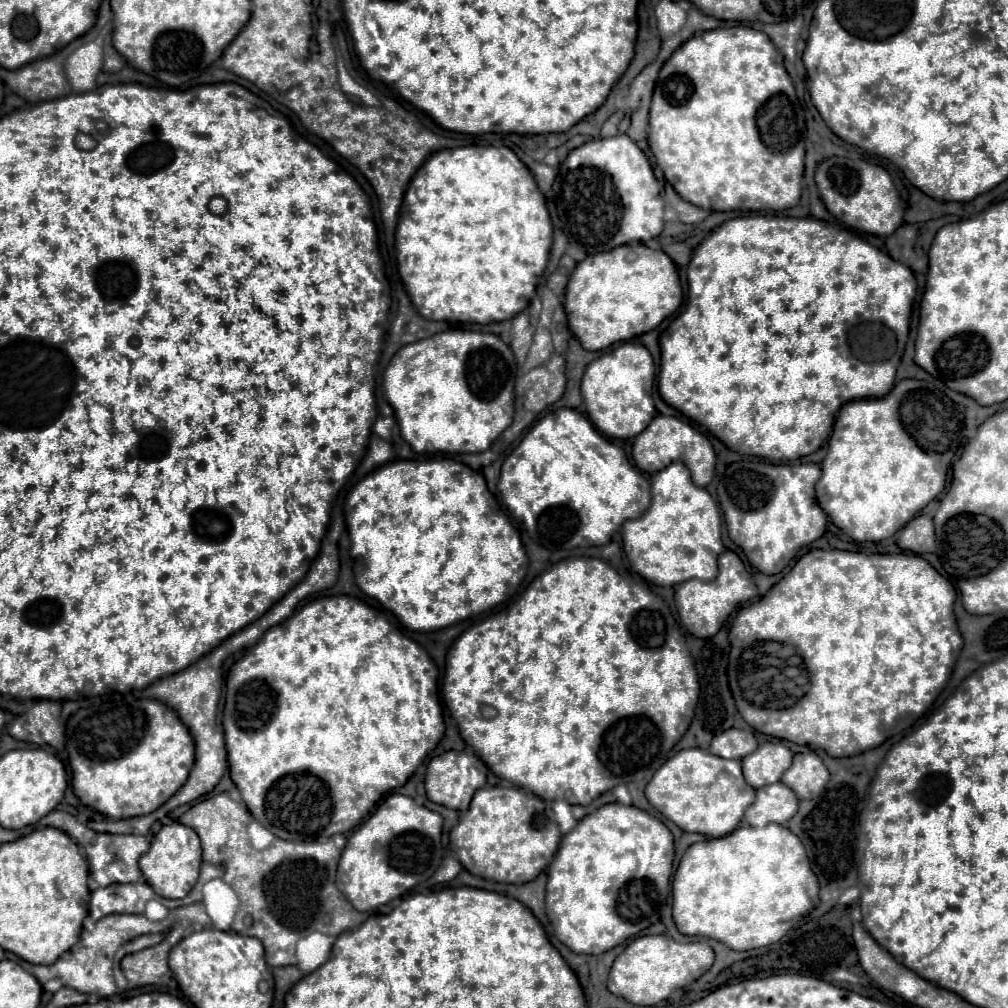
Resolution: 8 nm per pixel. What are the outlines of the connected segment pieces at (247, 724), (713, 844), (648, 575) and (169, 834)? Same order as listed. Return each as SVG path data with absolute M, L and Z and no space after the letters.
M347 595L329 596L309 601L307 606L297 610L291 618L269 628L263 638L249 648L227 674L227 698L223 708L223 730L227 744L227 760L231 778L241 792L253 818L263 824L269 832L291 842L325 842L333 834L349 832L361 822L371 808L381 800L387 790L401 788L425 756L439 744L445 732L441 706L437 700L437 666L431 656L411 638L403 636L383 612L363 604L357 598Z
M767 824L763 828L741 826L741 828L733 830L731 834L723 836L723 838L709 838L709 840L691 844L685 850L685 854L683 854L683 858L681 858L681 862L679 862L677 870L675 870L671 892L673 892L673 920L675 920L675 926L677 926L677 930L681 934L685 934L685 936L713 938L713 940L719 940L721 944L729 946L731 950L753 950L753 948L763 948L763 946L769 946L773 942L779 942L793 928L793 924L795 924L797 918L807 916L811 910L815 910L819 906L819 882L817 882L815 872L811 870L807 852L805 852L801 840L789 828L785 828L781 824Z
M673 462L669 468L657 472L651 482L651 506L649 510L623 524L623 550L631 562L631 568L643 576L647 582L657 586L675 586L691 578L713 580L717 576L717 556L723 552L721 542L721 514L705 488L699 488L691 482L691 474L681 462Z
M179 822L163 826L151 842L151 850L139 860L139 868L147 884L163 898L185 898L197 882L199 866L201 866L199 836L193 832L193 828L183 826Z

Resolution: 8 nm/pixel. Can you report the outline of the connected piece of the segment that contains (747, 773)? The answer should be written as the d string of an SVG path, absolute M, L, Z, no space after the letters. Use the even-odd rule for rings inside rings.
M763 741L759 748L743 758L743 776L749 786L761 788L781 780L783 772L789 768L793 752L783 741Z

